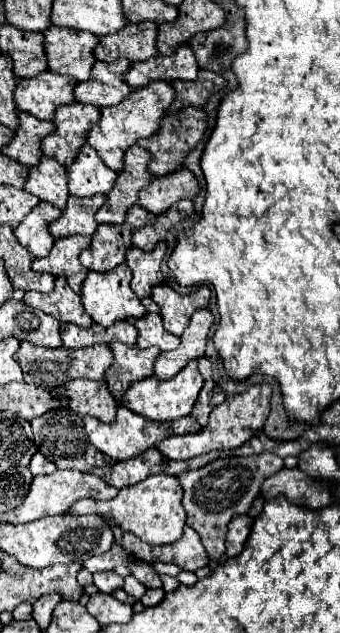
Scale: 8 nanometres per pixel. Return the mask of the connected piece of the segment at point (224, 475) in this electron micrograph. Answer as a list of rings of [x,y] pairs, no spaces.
[[[261,453],[253,457],[223,457],[207,463],[201,469],[185,471],[175,475],[183,489],[183,507],[187,511],[187,525],[197,529],[201,543],[205,545],[209,557],[217,561],[225,553],[227,525],[233,517],[245,515],[259,495],[261,485],[267,477],[281,471],[283,459],[275,453]]]

